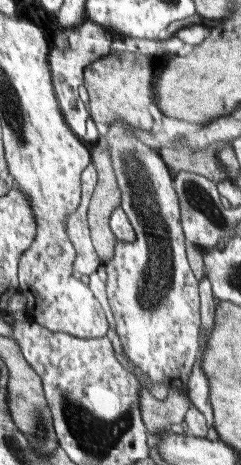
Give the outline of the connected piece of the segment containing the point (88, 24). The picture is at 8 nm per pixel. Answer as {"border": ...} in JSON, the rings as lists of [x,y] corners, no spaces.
{"border":[[[84,20],[82,24],[74,26],[67,31],[68,40],[70,45],[66,49],[66,53],[51,52],[50,53],[50,72],[52,72],[52,84],[54,84],[54,93],[58,104],[60,104],[60,110],[62,110],[62,116],[68,124],[68,128],[76,134],[78,140],[82,144],[86,144],[86,120],[88,120],[88,112],[86,111],[86,105],[80,99],[78,86],[83,84],[83,72],[84,68],[95,60],[104,58],[108,55],[110,50],[110,44],[114,40],[114,36],[108,32],[105,27],[100,26],[98,23],[90,20]]]}

